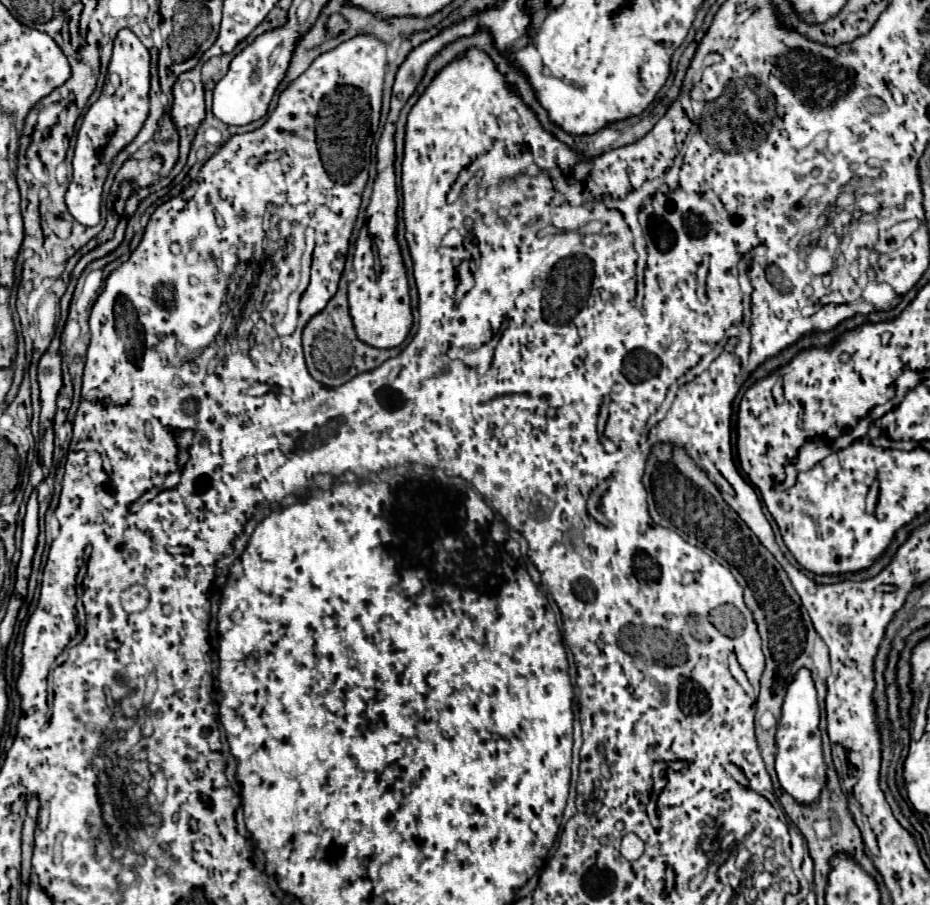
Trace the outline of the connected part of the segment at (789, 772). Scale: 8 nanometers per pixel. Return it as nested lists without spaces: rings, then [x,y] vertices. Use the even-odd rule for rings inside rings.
[[[800,668],[792,682],[788,684],[782,718],[778,720],[776,732],[776,774],[780,786],[804,806],[812,806],[820,800],[822,790],[826,788],[826,764],[822,756],[822,736],[820,736],[820,702],[816,694],[816,684],[808,668]]]

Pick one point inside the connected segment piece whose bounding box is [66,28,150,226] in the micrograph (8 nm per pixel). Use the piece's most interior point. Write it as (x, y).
(114, 121)

